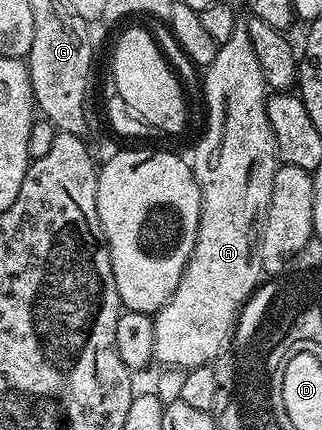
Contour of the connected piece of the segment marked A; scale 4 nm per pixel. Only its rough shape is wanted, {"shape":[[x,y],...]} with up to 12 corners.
{"shape":[[237,17],[203,71],[194,252],[156,311],[153,359],[225,353],[262,278],[278,169]]}

